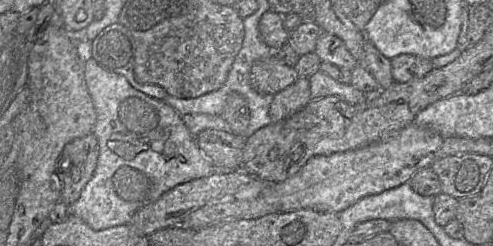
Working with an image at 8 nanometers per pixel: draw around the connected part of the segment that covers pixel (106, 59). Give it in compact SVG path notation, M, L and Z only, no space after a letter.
M120 23L104 28L84 46L89 56L104 69L124 76L133 88L158 100L167 97L166 91L155 84L141 84L134 77L134 41L128 29Z

